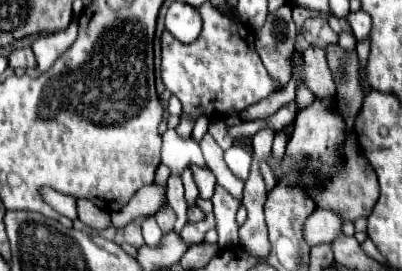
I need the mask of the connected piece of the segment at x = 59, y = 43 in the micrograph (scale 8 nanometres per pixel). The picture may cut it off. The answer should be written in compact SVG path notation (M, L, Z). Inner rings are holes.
M72 21L66 31L38 37L32 43L32 51L36 55L40 71L48 71L54 65L54 61L60 57L60 53L64 53L76 39L76 31L78 31L78 23Z

